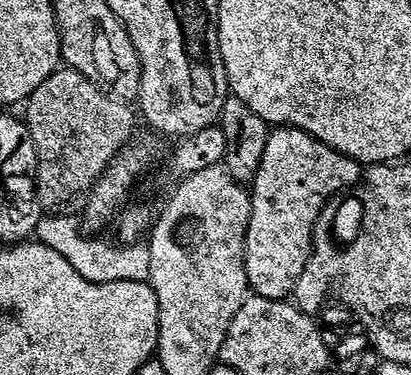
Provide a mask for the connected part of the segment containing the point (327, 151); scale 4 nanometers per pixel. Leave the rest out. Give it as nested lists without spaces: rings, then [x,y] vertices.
[[[279,125],[265,141],[265,153],[249,187],[251,196],[251,216],[247,226],[247,236],[243,242],[243,260],[247,274],[248,288],[254,294],[266,299],[287,299],[295,290],[295,282],[311,252],[311,241],[319,210],[325,206],[331,195],[346,192],[346,187],[354,188],[361,179],[361,164],[348,159],[341,152],[325,145],[296,127]]]

